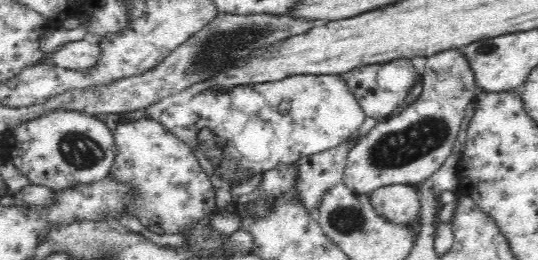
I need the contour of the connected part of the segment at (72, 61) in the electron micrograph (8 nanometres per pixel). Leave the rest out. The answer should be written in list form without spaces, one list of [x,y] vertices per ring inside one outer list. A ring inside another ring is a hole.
[[[86,38],[75,40],[75,42],[65,42],[49,56],[49,61],[64,69],[84,71],[98,61],[100,54],[101,48],[98,44]]]

